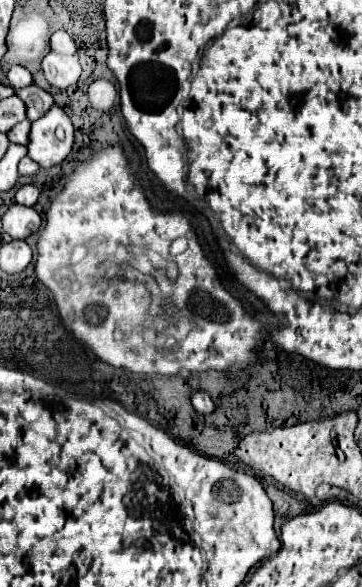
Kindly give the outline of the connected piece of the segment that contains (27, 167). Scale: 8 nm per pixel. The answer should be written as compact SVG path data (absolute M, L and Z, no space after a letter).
M23 157L21 161L19 161L19 175L23 175L23 177L31 177L31 175L35 175L39 171L39 165L31 159L31 157Z

